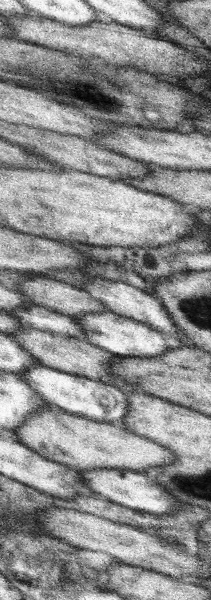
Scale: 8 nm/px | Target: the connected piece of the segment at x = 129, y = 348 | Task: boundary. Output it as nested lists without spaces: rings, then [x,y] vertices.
[[[111,311],[75,316],[75,319],[78,320],[80,327],[85,331],[82,337],[86,342],[102,347],[118,356],[155,358],[158,357],[157,355],[163,355],[170,350],[165,337],[157,329],[150,327],[149,324],[140,323],[138,320],[116,315]]]

